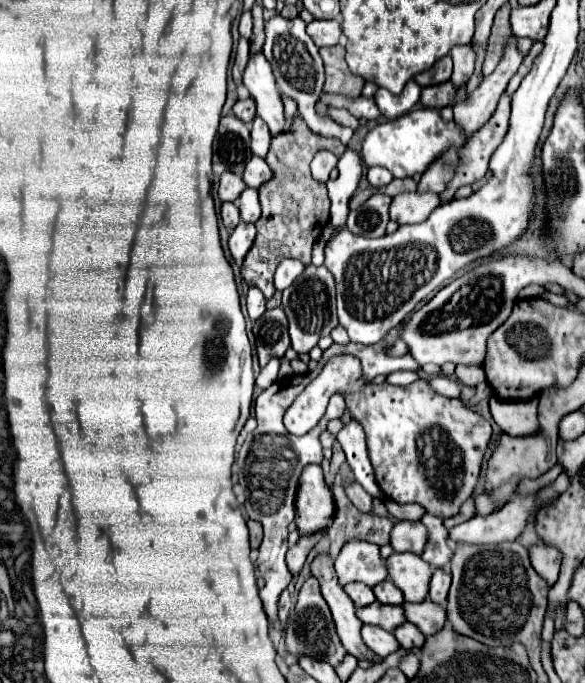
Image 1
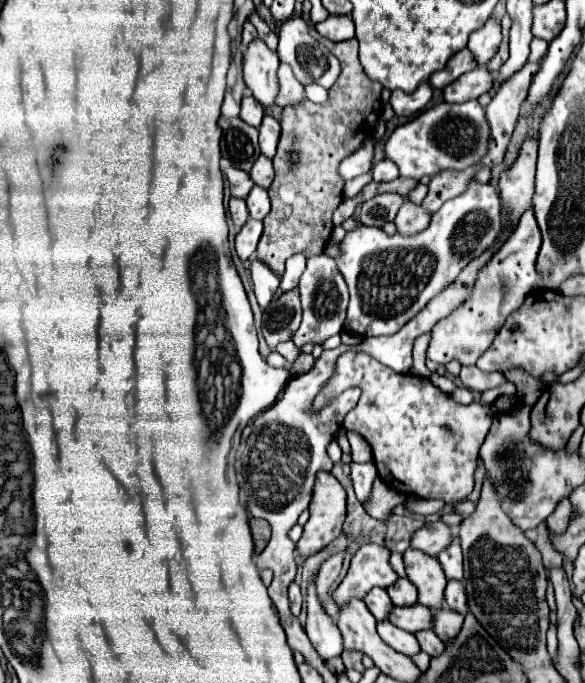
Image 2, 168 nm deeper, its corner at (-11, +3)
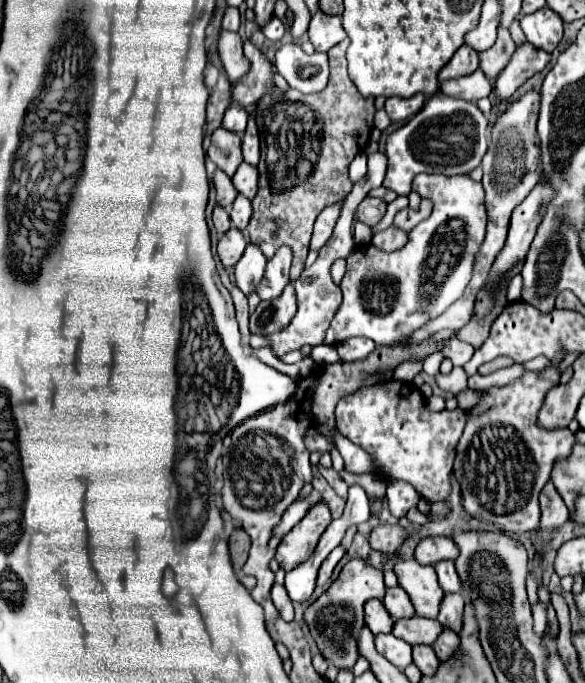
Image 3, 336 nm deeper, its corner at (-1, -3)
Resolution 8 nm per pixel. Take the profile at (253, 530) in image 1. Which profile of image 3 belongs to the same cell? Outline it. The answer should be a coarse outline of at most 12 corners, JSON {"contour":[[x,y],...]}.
{"contour":[[242,528],[230,536],[234,570],[242,572],[250,550],[250,536]]}

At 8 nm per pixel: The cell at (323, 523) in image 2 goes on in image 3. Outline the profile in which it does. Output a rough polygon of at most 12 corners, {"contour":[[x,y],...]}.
{"contour":[[326,502],[282,538],[276,560],[288,572],[316,548],[332,522]]}

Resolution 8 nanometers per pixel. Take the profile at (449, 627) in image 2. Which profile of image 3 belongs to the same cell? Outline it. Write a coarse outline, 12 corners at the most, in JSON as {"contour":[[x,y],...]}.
{"contour":[[444,628],[432,648],[440,660],[448,660],[458,648],[458,634]]}

